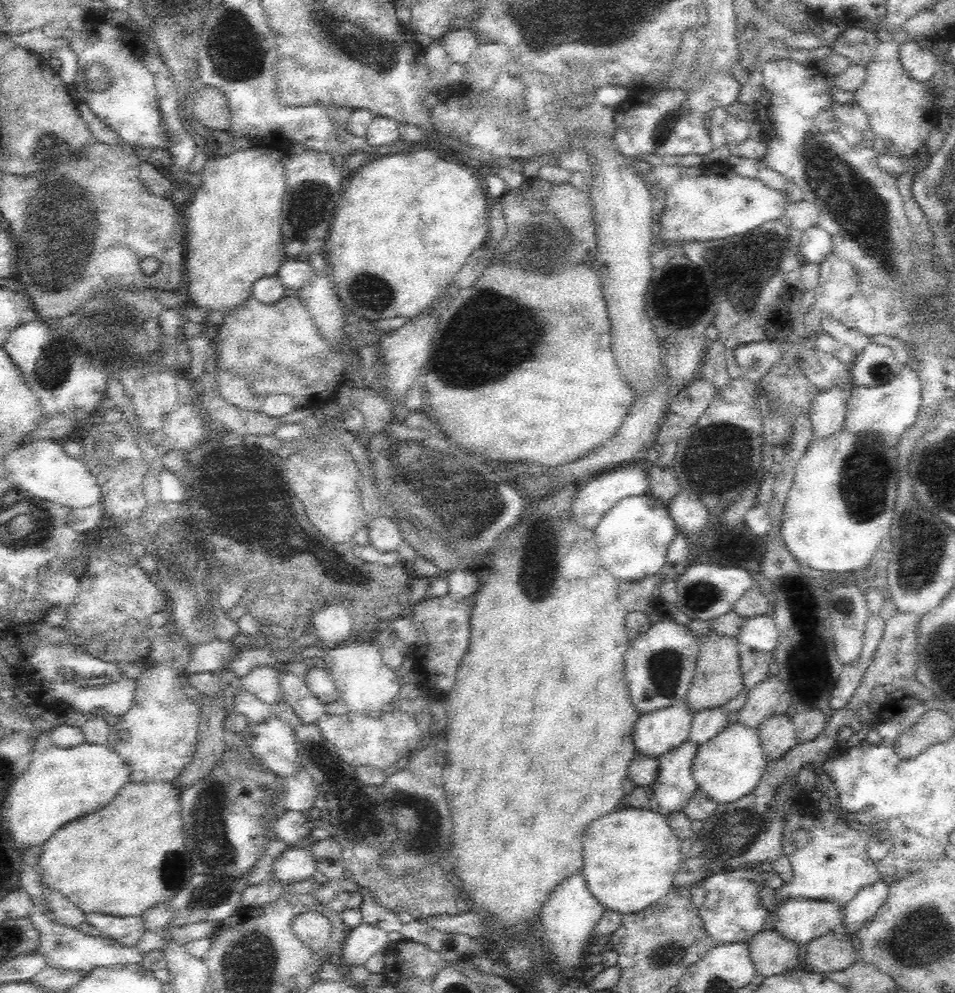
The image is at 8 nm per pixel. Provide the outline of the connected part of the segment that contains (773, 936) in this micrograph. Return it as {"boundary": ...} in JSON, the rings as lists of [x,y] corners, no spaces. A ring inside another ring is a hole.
{"boundary":[[[774,928],[760,931],[747,943],[757,974],[774,976],[798,966],[799,944],[785,939]]]}

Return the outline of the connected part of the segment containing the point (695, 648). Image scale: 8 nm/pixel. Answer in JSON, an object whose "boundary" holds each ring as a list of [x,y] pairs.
{"boundary":[[[656,621],[644,634],[631,640],[628,650],[624,654],[624,679],[628,683],[628,697],[632,705],[640,714],[646,714],[661,708],[668,708],[675,704],[684,703],[691,686],[697,665],[701,640],[691,632],[687,625],[681,625],[676,621]]]}

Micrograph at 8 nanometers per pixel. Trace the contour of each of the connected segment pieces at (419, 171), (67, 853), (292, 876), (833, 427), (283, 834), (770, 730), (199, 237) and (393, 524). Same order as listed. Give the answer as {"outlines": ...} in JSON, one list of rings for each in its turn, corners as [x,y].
{"outlines":[[[[420,150],[420,152],[414,152],[414,154],[382,156],[382,158],[376,158],[374,162],[364,164],[353,171],[348,187],[341,192],[341,196],[336,204],[334,224],[330,225],[322,251],[332,274],[332,281],[336,285],[336,295],[340,298],[342,305],[344,305],[344,313],[346,315],[358,316],[360,320],[382,320],[382,318],[392,318],[392,316],[415,318],[420,314],[424,314],[424,310],[433,309],[433,301],[437,297],[442,297],[448,285],[453,285],[454,278],[462,269],[462,266],[466,264],[472,252],[480,244],[490,241],[488,229],[490,198],[478,187],[476,175],[474,169],[444,160],[444,158],[440,158],[438,154],[434,154],[430,150]]],[[[128,782],[124,788],[120,788],[118,796],[106,808],[102,808],[94,812],[94,814],[82,816],[80,820],[72,820],[72,822],[64,824],[64,828],[60,828],[50,840],[47,840],[46,844],[43,844],[42,855],[39,856],[40,860],[35,860],[38,866],[40,866],[40,877],[43,885],[52,889],[52,891],[60,890],[70,902],[74,902],[76,906],[80,906],[80,910],[86,912],[86,914],[100,912],[100,914],[112,914],[119,917],[142,916],[148,908],[156,906],[156,904],[160,904],[161,902],[169,901],[178,892],[181,892],[182,888],[186,888],[195,875],[184,840],[182,808],[181,789],[175,782]]],[[[287,847],[281,856],[276,858],[272,864],[272,874],[275,882],[283,884],[294,884],[302,882],[307,878],[312,879],[312,874],[316,872],[314,856],[308,849]]],[[[832,387],[818,393],[807,414],[814,438],[826,438],[844,429],[849,395],[850,391],[840,387]]],[[[286,811],[280,813],[273,824],[273,833],[277,840],[294,844],[306,838],[312,832],[315,822],[304,812]]],[[[778,713],[766,717],[757,726],[764,755],[767,760],[782,758],[797,743],[797,734],[792,717],[786,713]]],[[[251,145],[245,150],[238,150],[238,152],[232,152],[230,156],[224,156],[224,158],[210,157],[201,172],[202,182],[198,189],[195,190],[194,196],[189,200],[189,205],[186,211],[182,212],[182,224],[186,228],[186,268],[185,268],[185,288],[184,296],[190,300],[194,300],[192,305],[198,306],[198,309],[202,311],[208,311],[210,313],[215,310],[226,312],[227,310],[240,307],[252,298],[252,290],[256,282],[260,278],[268,276],[275,276],[278,270],[282,267],[282,264],[286,261],[286,251],[284,248],[284,240],[282,238],[282,227],[280,226],[280,212],[282,212],[284,190],[286,188],[285,170],[284,165],[280,164],[279,160],[275,160],[268,154],[260,151],[259,147]]],[[[381,513],[372,516],[366,523],[368,528],[368,540],[376,550],[383,552],[397,552],[400,545],[404,543],[399,522]]]]}

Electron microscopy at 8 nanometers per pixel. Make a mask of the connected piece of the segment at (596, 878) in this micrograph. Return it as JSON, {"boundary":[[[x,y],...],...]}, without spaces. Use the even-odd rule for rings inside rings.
{"boundary":[[[624,808],[624,810],[618,810],[618,812],[612,812],[608,816],[602,816],[598,820],[594,820],[594,824],[590,824],[590,828],[584,832],[583,842],[583,869],[580,874],[584,876],[588,889],[592,892],[592,895],[596,897],[596,900],[600,901],[600,904],[605,909],[616,911],[621,915],[628,915],[643,911],[644,908],[650,907],[651,904],[658,902],[663,896],[666,896],[668,892],[674,887],[674,878],[680,870],[684,855],[680,853],[681,840],[674,834],[672,827],[668,824],[667,818],[660,815],[658,812],[652,810],[646,810],[642,808]]]}

